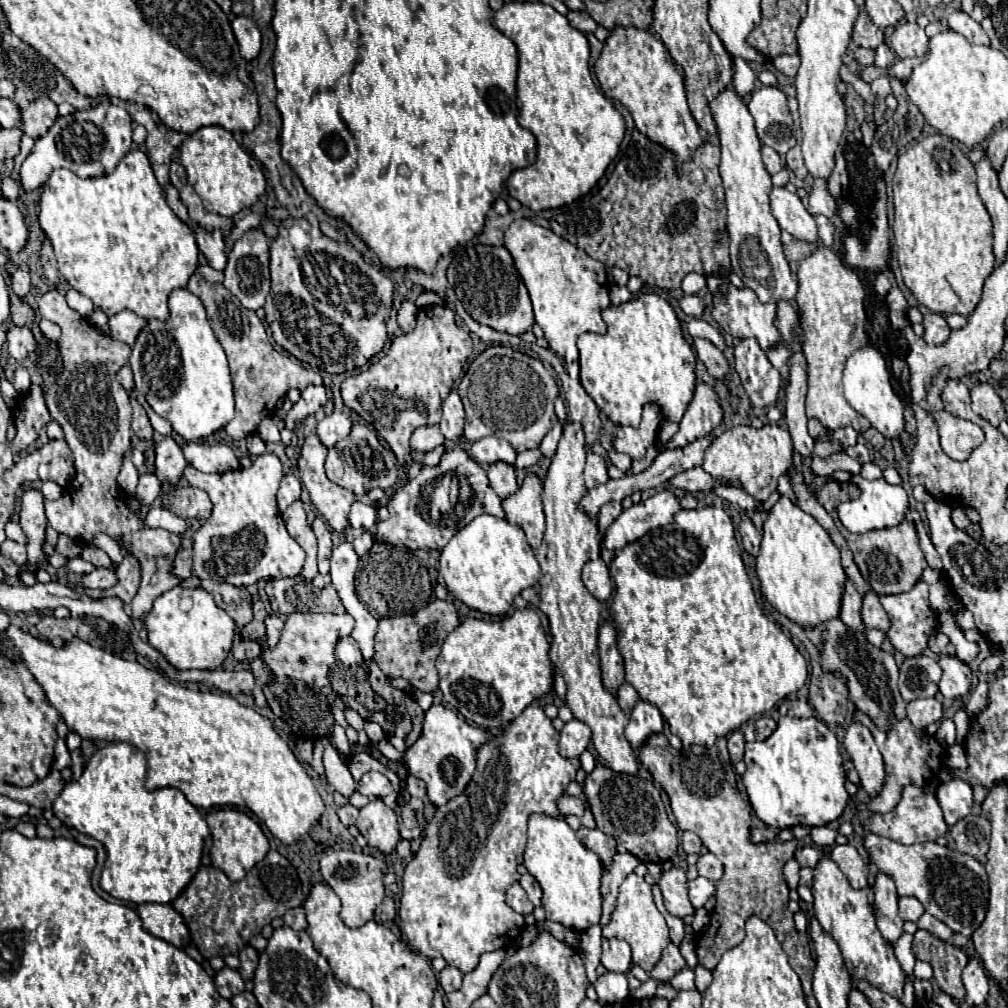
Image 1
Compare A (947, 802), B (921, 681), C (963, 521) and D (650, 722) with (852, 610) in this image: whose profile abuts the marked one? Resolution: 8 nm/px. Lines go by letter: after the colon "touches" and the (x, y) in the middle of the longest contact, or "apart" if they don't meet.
A: apart
B: apart
C: apart
D: apart

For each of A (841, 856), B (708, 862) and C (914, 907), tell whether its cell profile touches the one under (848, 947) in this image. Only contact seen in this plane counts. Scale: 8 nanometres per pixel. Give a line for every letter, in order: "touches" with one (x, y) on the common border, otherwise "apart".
A: touches (843, 872)
B: apart
C: apart

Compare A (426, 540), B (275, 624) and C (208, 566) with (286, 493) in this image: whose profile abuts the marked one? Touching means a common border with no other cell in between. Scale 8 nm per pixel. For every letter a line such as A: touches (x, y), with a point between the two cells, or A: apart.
A: apart
B: apart
C: touches (276, 495)

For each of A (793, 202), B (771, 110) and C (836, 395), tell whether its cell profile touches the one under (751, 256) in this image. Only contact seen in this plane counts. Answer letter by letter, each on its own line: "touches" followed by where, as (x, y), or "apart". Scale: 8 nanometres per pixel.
A: touches (771, 210)
B: touches (754, 125)
C: touches (797, 287)

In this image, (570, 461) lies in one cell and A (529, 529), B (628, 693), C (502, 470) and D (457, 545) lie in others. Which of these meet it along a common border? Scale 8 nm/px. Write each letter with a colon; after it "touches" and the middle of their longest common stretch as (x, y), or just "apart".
A: touches (544, 516)
B: touches (621, 707)
C: apart
D: touches (538, 579)

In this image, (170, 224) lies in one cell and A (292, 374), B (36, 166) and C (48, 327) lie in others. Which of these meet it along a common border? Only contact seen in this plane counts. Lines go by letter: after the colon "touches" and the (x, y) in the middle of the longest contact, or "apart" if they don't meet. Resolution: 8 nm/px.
A: touches (189, 278)
B: touches (86, 177)
C: apart

